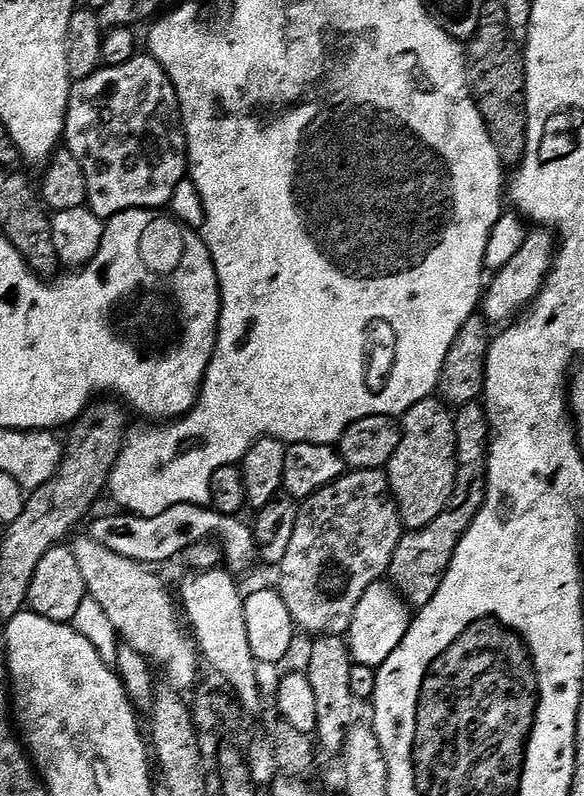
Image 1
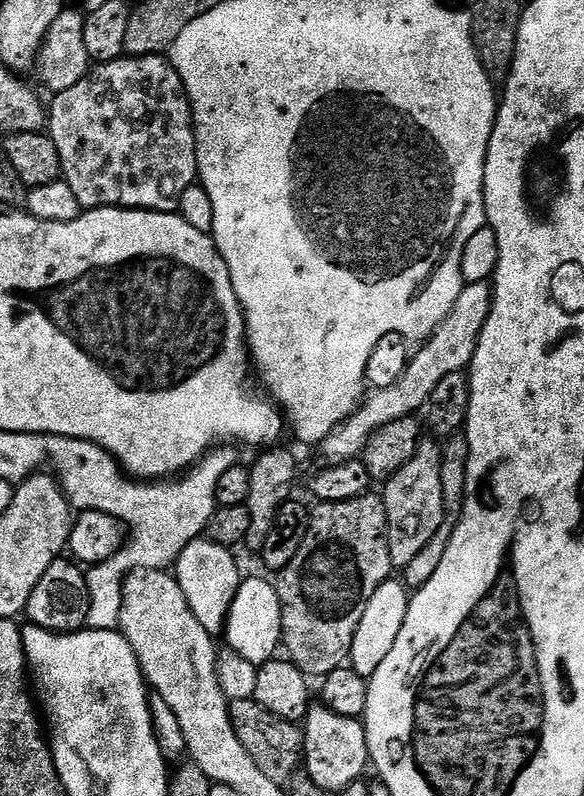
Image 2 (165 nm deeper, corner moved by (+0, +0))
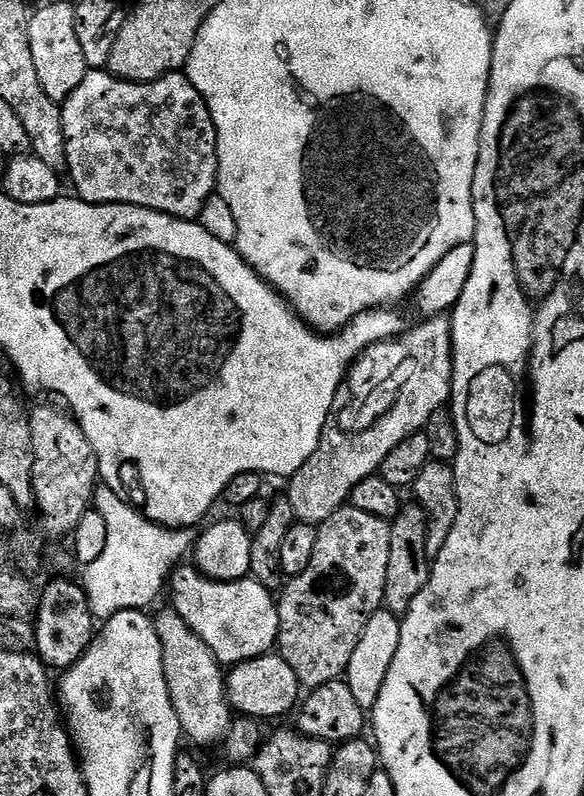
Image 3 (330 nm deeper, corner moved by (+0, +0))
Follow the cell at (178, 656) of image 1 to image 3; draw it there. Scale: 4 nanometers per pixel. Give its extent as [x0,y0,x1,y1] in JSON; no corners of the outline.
[155,610,234,744]

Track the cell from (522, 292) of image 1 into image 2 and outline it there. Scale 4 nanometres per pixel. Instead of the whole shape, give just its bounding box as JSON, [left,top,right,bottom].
[323,281,492,461]

